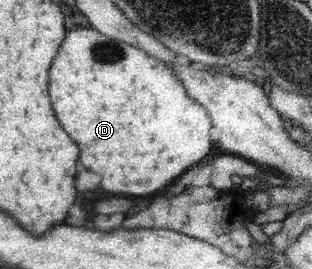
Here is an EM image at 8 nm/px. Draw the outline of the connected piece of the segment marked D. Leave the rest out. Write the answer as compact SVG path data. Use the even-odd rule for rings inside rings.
M73 27L65 35L57 58L53 58L53 70L49 70L49 98L53 98L57 122L81 146L81 164L99 174L99 188L105 192L151 194L184 174L209 152L210 114L187 94L173 71L143 49L109 38L91 27Z

